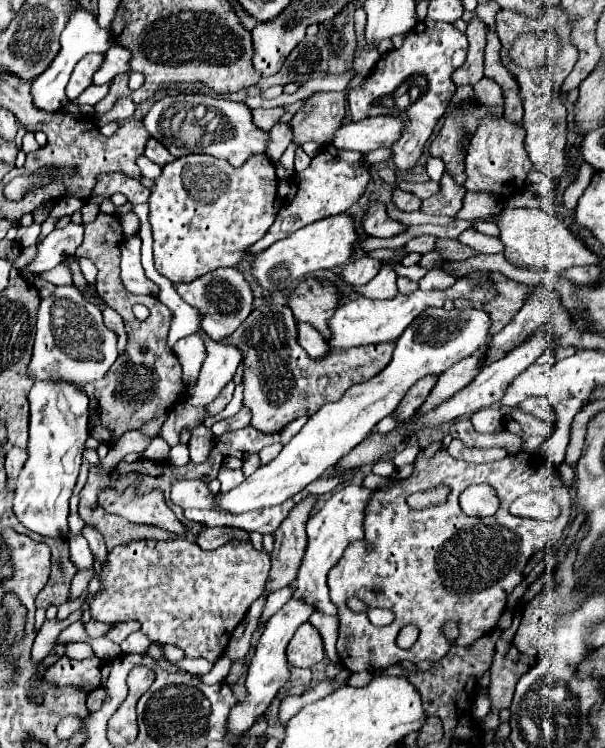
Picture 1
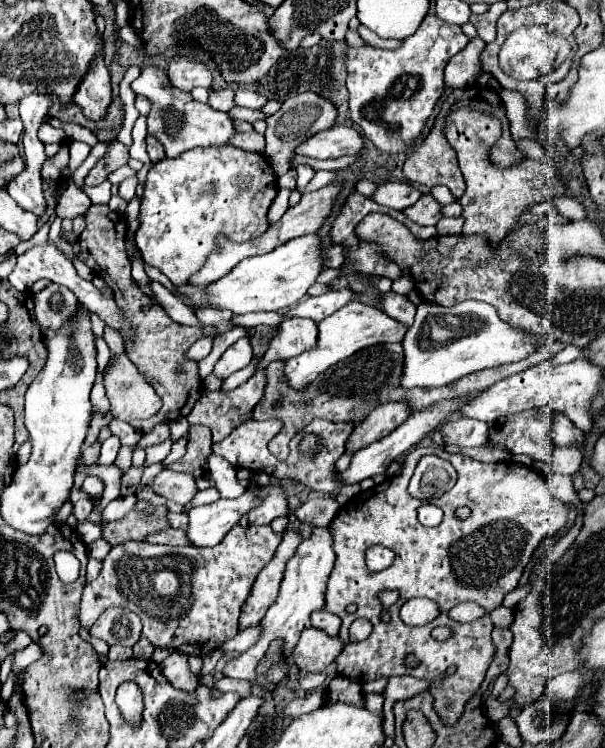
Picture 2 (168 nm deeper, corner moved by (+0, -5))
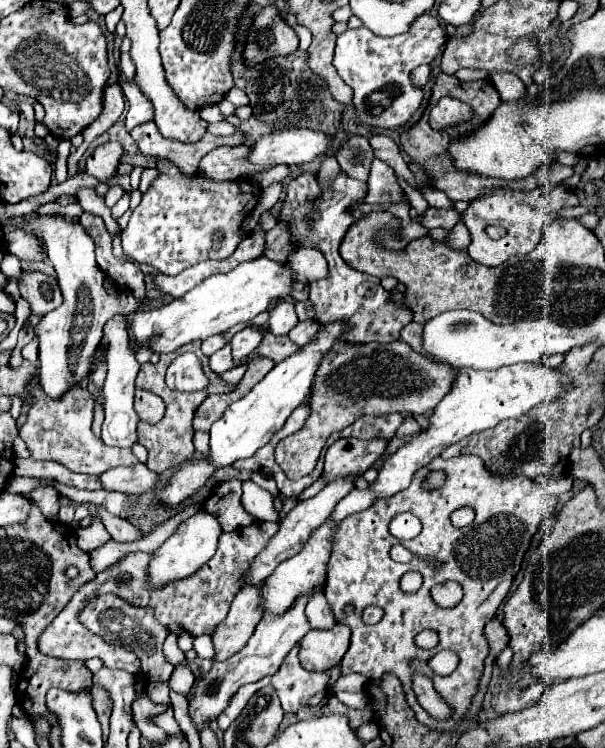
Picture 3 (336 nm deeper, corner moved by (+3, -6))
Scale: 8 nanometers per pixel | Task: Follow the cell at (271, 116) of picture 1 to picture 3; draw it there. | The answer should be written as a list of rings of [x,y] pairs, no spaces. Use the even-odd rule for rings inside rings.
[[[222,121],[219,123],[210,123],[207,131],[216,136],[230,136],[235,133],[235,127],[226,121]]]

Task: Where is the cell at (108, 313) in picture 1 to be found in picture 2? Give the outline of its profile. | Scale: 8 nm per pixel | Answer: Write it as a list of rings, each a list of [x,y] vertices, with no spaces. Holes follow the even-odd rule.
[[[123,353],[105,375],[111,415],[121,421],[149,419],[161,409],[161,397]]]

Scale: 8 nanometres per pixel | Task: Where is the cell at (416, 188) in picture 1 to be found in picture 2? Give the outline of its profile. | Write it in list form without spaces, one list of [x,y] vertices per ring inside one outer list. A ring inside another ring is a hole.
[[[391,179],[379,181],[377,189],[371,195],[371,199],[375,203],[389,207],[389,209],[397,209],[397,211],[411,207],[419,197],[421,197],[421,193],[413,185],[401,183],[401,181],[391,181]]]

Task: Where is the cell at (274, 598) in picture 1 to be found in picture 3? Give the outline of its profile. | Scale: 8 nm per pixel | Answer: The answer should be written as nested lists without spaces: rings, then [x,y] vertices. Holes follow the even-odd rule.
[[[198,636],[198,638],[194,638],[194,650],[196,650],[196,654],[198,654],[198,658],[208,658],[208,660],[212,660],[214,658],[214,646],[212,646],[212,638],[210,636]]]

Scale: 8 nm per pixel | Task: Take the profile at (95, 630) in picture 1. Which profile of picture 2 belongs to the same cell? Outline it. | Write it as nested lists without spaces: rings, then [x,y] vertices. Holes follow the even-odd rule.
[[[109,607],[93,623],[89,635],[103,639],[107,645],[133,647],[141,639],[141,621],[127,607]]]

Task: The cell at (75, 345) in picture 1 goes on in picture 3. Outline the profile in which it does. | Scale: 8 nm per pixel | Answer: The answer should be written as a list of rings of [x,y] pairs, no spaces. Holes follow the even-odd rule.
[[[42,272],[24,274],[20,294],[22,294],[22,298],[26,298],[30,302],[32,314],[36,314],[36,316],[44,316],[62,304],[62,292],[60,292],[58,280],[52,276],[46,276]]]

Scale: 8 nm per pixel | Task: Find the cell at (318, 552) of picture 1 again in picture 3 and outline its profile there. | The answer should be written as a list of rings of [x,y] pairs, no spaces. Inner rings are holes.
[[[310,594],[296,598],[294,604],[282,614],[266,612],[264,618],[260,620],[260,624],[256,626],[252,638],[246,642],[246,646],[240,652],[236,652],[234,656],[230,656],[224,662],[214,662],[210,672],[202,674],[202,678],[196,680],[194,696],[190,698],[190,716],[192,716],[192,720],[194,720],[198,730],[202,728],[202,722],[214,720],[228,706],[228,700],[232,698],[232,694],[240,686],[250,684],[250,682],[258,682],[264,676],[272,676],[280,668],[280,664],[284,662],[288,652],[310,630],[310,622],[308,622],[308,618],[304,614],[304,608],[306,608],[310,598],[312,598]]]

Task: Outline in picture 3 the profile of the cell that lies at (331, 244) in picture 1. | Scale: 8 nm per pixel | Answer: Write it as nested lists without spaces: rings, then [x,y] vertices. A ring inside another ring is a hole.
[[[260,256],[256,260],[238,264],[234,270],[226,274],[214,274],[206,278],[196,288],[186,292],[182,298],[176,298],[158,310],[138,312],[130,326],[130,338],[138,344],[150,342],[156,352],[166,354],[192,340],[204,340],[236,324],[250,322],[260,312],[268,310],[272,300],[286,300],[294,284],[294,270],[286,262],[276,262],[266,256]]]

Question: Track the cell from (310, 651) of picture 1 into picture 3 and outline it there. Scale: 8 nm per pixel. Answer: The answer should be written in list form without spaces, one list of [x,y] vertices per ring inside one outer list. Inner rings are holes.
[[[336,624],[332,630],[310,630],[300,640],[300,664],[310,672],[326,672],[340,664],[350,644],[350,628]]]

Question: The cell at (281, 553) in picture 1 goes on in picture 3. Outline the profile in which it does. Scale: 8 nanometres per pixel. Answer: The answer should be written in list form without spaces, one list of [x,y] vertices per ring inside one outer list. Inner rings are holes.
[[[248,584],[236,594],[228,618],[220,622],[212,634],[216,648],[214,660],[226,660],[228,656],[234,656],[252,636],[262,618],[262,588],[264,584]]]

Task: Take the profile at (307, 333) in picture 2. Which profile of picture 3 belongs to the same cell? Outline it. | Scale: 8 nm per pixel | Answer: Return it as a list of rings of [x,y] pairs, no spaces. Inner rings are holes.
[[[280,302],[278,306],[274,306],[274,310],[270,314],[270,320],[268,320],[268,326],[270,326],[272,334],[276,334],[276,336],[288,336],[290,330],[296,324],[298,324],[298,316],[294,312],[294,304]]]

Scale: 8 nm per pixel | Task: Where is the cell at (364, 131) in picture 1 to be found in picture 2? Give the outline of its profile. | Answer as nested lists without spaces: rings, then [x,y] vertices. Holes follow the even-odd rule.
[[[333,125],[303,141],[295,153],[313,159],[337,159],[343,155],[357,155],[363,149],[361,135],[347,125]]]

